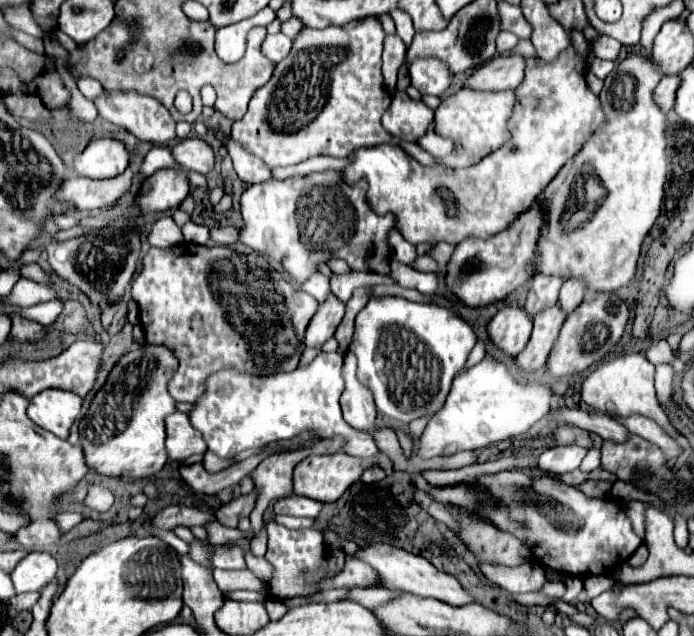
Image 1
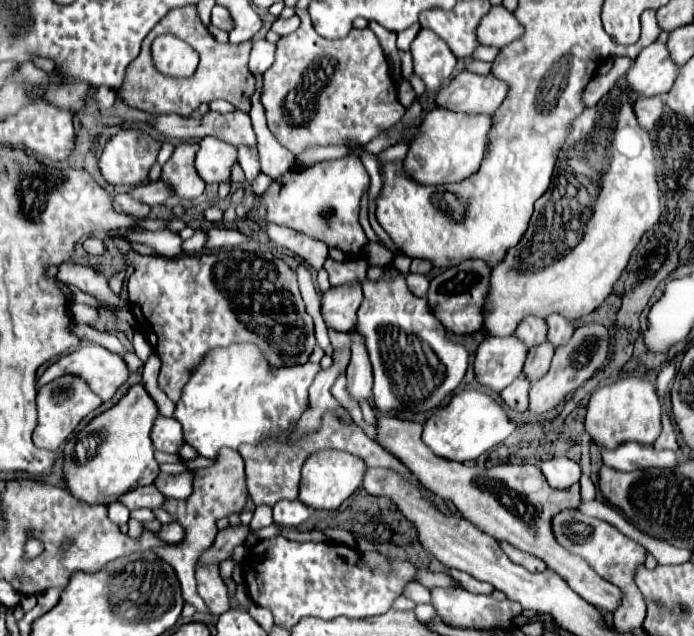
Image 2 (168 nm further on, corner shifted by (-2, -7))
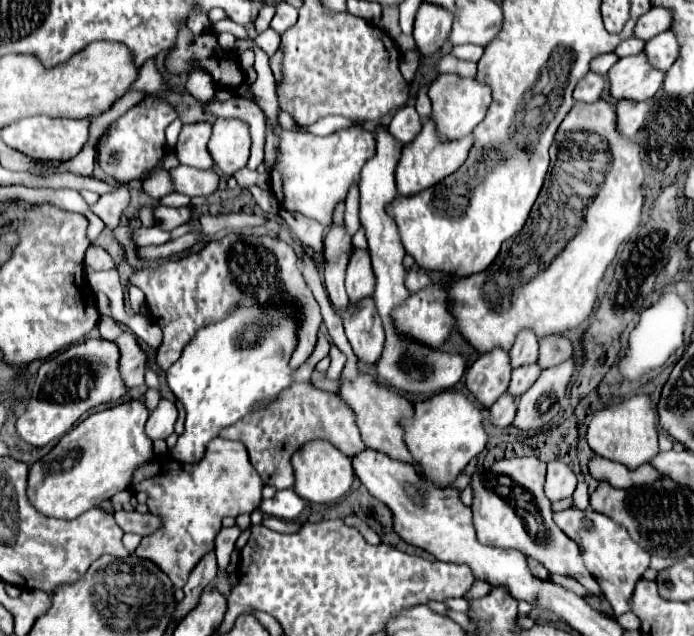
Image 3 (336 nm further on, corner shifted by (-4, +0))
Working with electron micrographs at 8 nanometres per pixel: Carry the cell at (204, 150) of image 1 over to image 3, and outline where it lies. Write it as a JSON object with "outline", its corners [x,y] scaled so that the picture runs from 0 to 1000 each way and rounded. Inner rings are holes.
{"outline":[[[311,187],[300,234],[314,266],[334,275],[357,256],[360,225],[357,193],[343,187]]]}

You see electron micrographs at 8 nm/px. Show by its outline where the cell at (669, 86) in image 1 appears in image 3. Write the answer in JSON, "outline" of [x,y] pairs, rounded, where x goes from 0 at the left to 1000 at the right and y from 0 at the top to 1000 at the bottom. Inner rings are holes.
{"outline":[[[890,159],[888,162],[888,200],[899,215],[914,215],[916,206],[928,197],[928,187],[937,175],[937,162],[925,159]]]}

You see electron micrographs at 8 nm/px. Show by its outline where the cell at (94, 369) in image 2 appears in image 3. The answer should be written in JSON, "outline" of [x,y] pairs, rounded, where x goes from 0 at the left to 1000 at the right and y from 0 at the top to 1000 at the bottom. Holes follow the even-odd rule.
{"outline":[[[182,520],[167,533],[167,542],[173,546],[173,586],[182,608],[207,605],[207,586],[213,574],[210,555],[202,549],[196,530]]]}

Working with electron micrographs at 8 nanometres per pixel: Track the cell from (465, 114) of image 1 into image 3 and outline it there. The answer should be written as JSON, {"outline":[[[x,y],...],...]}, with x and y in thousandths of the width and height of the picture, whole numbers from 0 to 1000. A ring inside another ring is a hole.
{"outline":[[[614,190],[608,197],[608,206],[599,212],[599,219],[594,219],[591,225],[585,225],[579,231],[579,247],[576,247],[571,269],[568,269],[573,303],[576,307],[599,307],[599,303],[634,288],[640,278],[651,275],[671,253],[677,231],[680,231],[680,212],[674,212],[663,222],[634,225],[628,203],[625,203],[625,193]]]}

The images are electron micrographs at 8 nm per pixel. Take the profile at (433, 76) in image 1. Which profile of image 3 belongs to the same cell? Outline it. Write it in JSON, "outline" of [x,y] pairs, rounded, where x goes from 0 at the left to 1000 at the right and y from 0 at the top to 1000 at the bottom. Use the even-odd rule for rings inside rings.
{"outline":[[[605,5],[599,33],[597,33],[597,61],[608,86],[631,83],[637,68],[646,61],[651,42],[651,20],[628,5]]]}

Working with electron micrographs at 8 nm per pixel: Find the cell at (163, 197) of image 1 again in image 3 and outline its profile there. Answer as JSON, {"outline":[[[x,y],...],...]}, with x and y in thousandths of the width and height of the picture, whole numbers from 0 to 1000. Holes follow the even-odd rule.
{"outline":[[[288,190],[288,193],[271,193],[262,200],[254,241],[262,259],[285,263],[285,266],[303,266],[308,263],[305,247],[300,241],[300,219],[305,209],[305,193]]]}

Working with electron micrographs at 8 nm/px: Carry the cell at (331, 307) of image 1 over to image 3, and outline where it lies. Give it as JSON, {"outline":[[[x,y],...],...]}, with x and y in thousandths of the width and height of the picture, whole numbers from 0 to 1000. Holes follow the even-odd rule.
{"outline":[[[510,392],[501,414],[501,429],[499,429],[499,461],[504,473],[516,476],[522,467],[533,467],[539,458],[539,448],[542,448],[542,436],[536,432],[530,395]]]}

